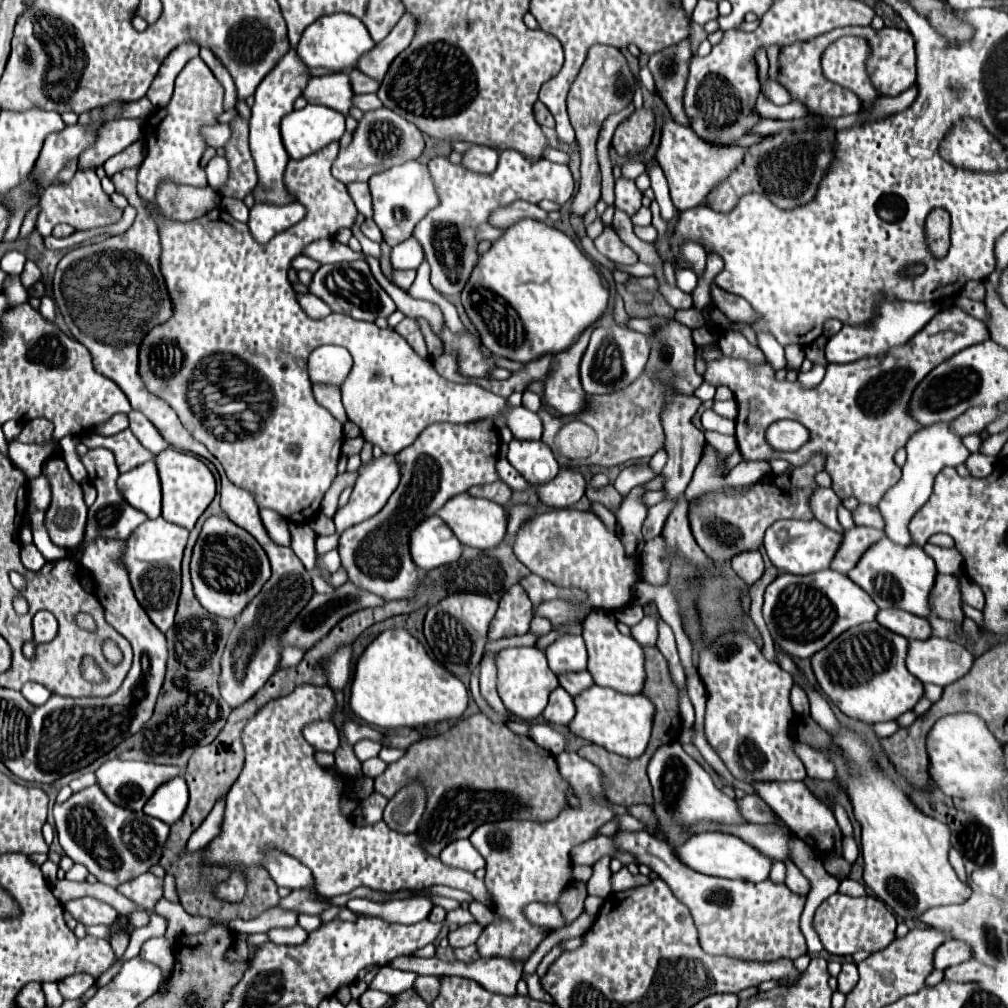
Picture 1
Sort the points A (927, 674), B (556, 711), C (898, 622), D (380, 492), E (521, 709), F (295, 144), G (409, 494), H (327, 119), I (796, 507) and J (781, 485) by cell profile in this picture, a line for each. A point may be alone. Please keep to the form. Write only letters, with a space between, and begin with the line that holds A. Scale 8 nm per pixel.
A
B
C
D
E
F H
G
I J

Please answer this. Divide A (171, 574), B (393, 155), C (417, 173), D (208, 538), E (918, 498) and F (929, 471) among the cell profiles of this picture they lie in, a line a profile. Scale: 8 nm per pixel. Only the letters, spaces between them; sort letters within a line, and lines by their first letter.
A
B
C
D
E F

